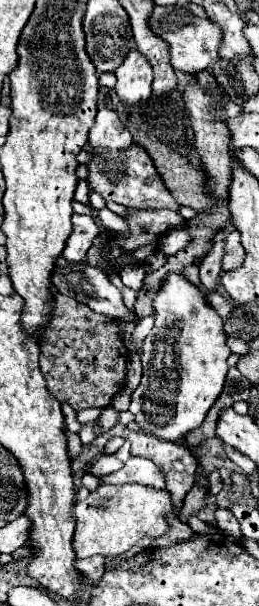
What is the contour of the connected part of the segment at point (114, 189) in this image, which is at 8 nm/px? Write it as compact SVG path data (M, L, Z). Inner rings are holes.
M131 145L127 151L107 151L101 147L89 149L91 161L87 163L89 177L87 183L91 191L99 193L105 201L113 201L131 209L171 209L179 211L179 203L173 199L165 187L161 175L151 163L147 151L139 145Z

